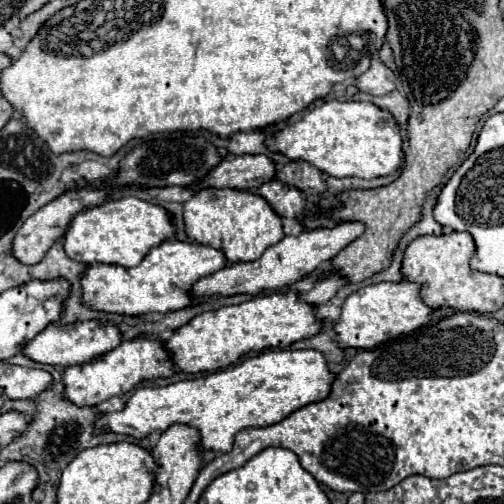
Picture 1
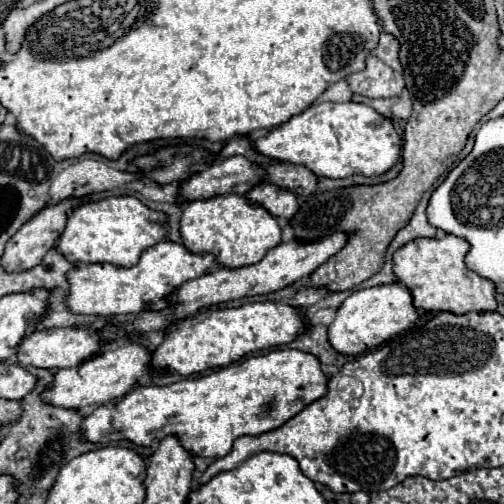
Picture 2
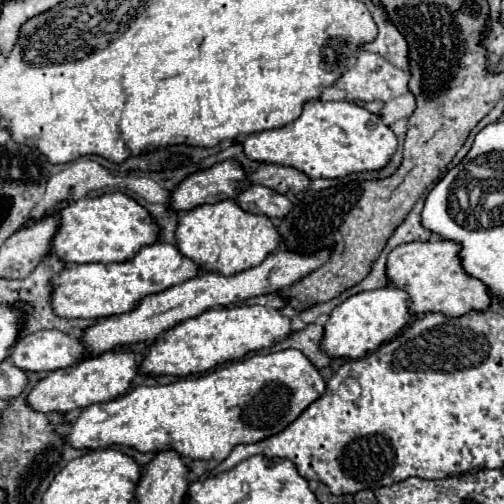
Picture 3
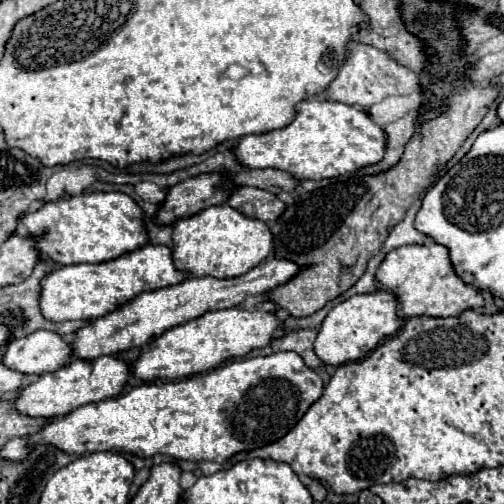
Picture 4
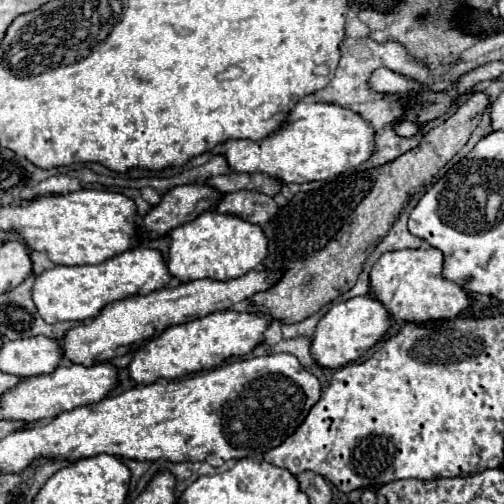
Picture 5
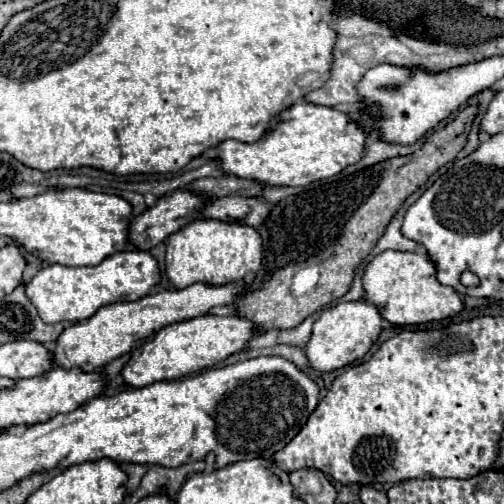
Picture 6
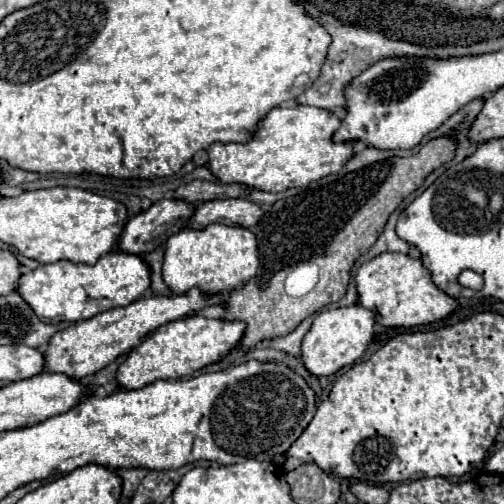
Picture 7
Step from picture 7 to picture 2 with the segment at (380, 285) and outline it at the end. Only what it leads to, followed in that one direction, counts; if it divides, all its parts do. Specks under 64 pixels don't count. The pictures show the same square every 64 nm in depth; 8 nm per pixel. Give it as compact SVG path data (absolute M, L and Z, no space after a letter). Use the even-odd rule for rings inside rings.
M446 234L444 238L416 238L394 254L394 274L398 282L412 292L416 308L426 312L446 310L454 314L466 314L470 310L494 312L498 308L494 282L466 268L464 256L468 250L468 240Z

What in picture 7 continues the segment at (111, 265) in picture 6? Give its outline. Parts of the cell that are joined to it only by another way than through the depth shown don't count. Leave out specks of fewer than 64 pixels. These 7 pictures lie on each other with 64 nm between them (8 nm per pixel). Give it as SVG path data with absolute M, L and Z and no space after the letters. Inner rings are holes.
M110 252L96 264L72 264L66 260L54 264L42 264L30 274L22 274L18 292L34 308L36 316L44 324L80 322L96 316L98 312L128 306L138 300L150 288L150 266L136 254Z

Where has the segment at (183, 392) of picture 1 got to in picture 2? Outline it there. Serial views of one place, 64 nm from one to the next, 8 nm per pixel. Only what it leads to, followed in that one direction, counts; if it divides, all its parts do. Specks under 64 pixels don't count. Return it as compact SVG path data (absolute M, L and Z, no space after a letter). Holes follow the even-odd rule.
M294 348L272 350L268 354L252 356L242 362L234 362L226 368L218 368L210 374L198 378L184 378L170 386L140 386L126 394L114 408L100 406L94 414L84 418L84 440L108 444L112 440L130 440L140 446L150 446L152 438L162 440L164 436L178 436L184 448L194 456L206 458L222 458L232 450L232 442L244 434L262 434L282 426L286 420L296 416L314 400L322 398L328 388L328 378L322 372L320 360L314 354L300 352Z

